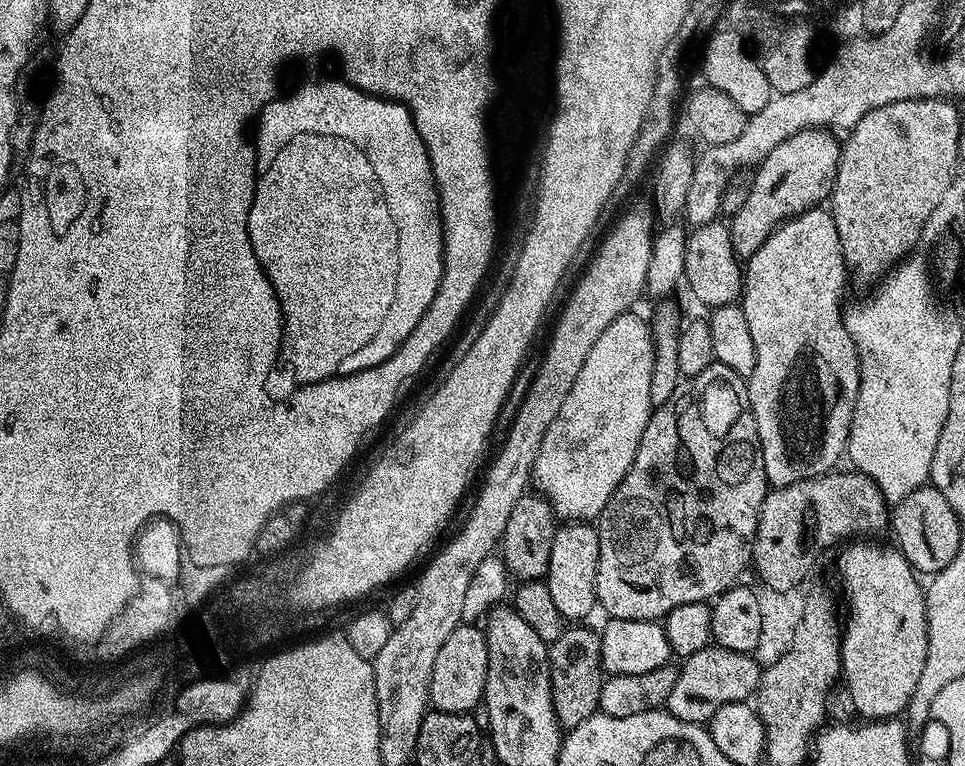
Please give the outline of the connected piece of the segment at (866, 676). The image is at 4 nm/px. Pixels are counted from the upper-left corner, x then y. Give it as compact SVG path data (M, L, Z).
M852 542L849 548L840 552L836 560L836 568L840 571L840 584L844 587L844 600L848 603L848 620L843 621L842 635L840 637L840 667L842 669L842 680L854 700L856 708L855 715L869 720L891 720L899 717L905 711L914 694L914 686L918 686L918 678L922 674L922 666L926 666L926 646L928 645L928 623L926 622L926 606L924 605L925 589L920 588L917 573L906 562L906 558L895 547L883 548L880 542Z

